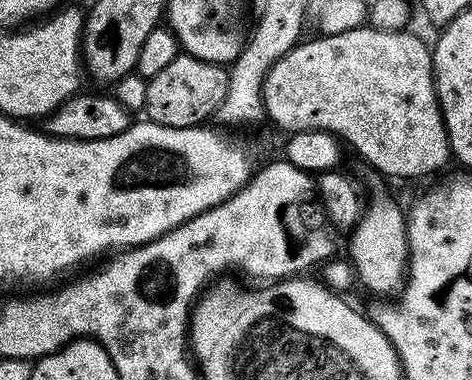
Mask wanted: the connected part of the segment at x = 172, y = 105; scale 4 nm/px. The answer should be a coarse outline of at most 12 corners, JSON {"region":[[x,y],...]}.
{"region":[[181,52],[146,79],[143,110],[165,128],[214,119],[228,71]]}

